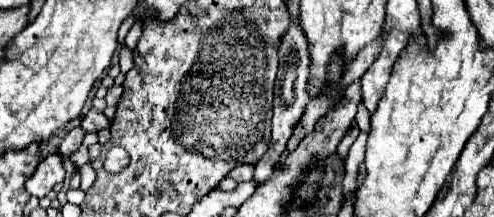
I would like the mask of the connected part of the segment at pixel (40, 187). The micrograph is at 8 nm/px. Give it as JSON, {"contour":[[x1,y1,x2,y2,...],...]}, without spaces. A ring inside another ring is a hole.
{"contour":[[52,154,48,156,46,160,42,160,36,168,36,172,32,174,32,178,26,180,26,192,30,196,36,196,36,198,44,198,52,188,54,184,62,182,64,180,64,166,62,166,62,160,58,154]]}

